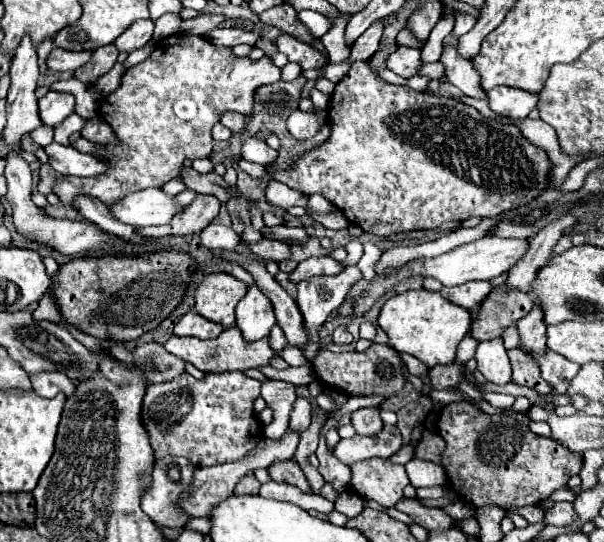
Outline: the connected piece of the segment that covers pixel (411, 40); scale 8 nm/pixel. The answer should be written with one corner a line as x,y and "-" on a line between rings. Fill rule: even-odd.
403,28
396,37
398,45
422,49
426,43
420,43
414,36
410,36
408,28

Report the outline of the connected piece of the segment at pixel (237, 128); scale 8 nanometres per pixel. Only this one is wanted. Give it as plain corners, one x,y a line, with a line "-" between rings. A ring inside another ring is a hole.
226,111
226,113
222,113
222,119
220,119
230,131
234,131
234,133
240,133
242,129
244,129
244,115
240,115
240,113
234,113
234,111

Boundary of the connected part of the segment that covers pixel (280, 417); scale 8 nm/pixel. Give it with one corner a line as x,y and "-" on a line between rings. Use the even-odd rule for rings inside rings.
270,379
262,383
262,397
268,403
268,407
274,411
274,419
270,425
264,427
264,435
268,439
280,439
282,433
288,429
290,413
294,409
294,401
298,399
296,385
288,381

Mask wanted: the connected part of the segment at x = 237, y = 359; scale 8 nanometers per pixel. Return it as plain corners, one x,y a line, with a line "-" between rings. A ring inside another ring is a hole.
238,327
224,329
214,341
202,341
202,339
182,339
182,337
170,337
164,343
166,351
182,357
184,361
190,361
194,367
198,367
204,373
224,373
224,371
246,371
246,369
258,369
270,363
272,357
278,353
270,345
270,337
264,337
260,341
246,341
242,337
242,331

